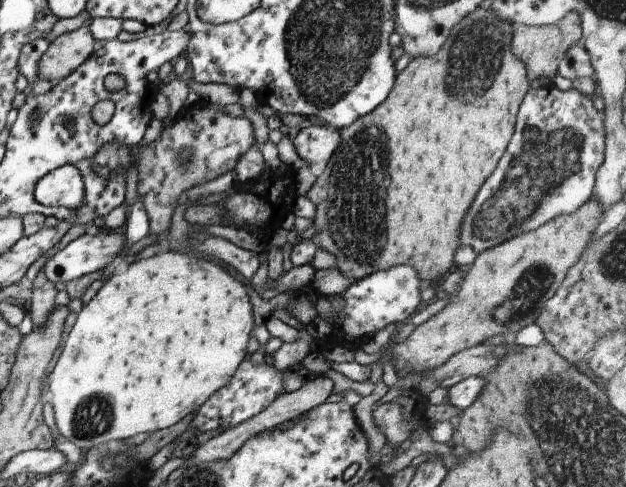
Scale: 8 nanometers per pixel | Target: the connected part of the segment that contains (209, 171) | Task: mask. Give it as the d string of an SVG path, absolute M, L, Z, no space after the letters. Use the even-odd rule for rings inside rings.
M210 99L202 100L200 104L190 108L180 109L175 119L168 126L164 126L159 138L149 145L140 144L128 146L119 142L103 144L92 159L92 170L102 178L109 180L116 174L125 174L131 166L137 168L137 191L144 205L150 221L150 234L163 233L170 227L176 203L185 199L185 191L194 185L201 185L207 181L213 181L220 175L233 170L240 157L254 144L254 127L247 117L234 117L223 112L221 104L215 104ZM189 153L191 158L181 162L181 154Z

